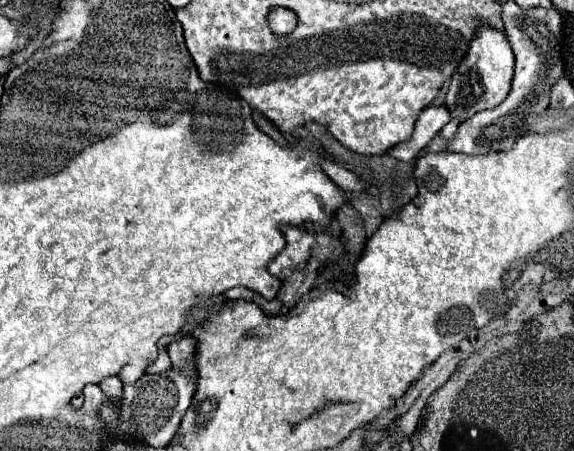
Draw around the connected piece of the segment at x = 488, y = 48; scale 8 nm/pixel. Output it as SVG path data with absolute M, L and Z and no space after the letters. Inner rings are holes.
M481 27L481 33L469 45L469 51L457 71L451 77L451 87L445 97L445 107L449 109L451 117L457 121L467 121L479 111L497 107L511 89L515 57L505 33L499 33L493 27Z

